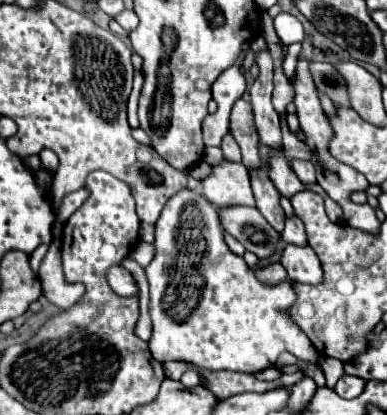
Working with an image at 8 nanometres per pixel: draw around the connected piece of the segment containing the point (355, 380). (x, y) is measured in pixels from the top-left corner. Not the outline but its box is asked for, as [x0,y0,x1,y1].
[335,375,365,399]

